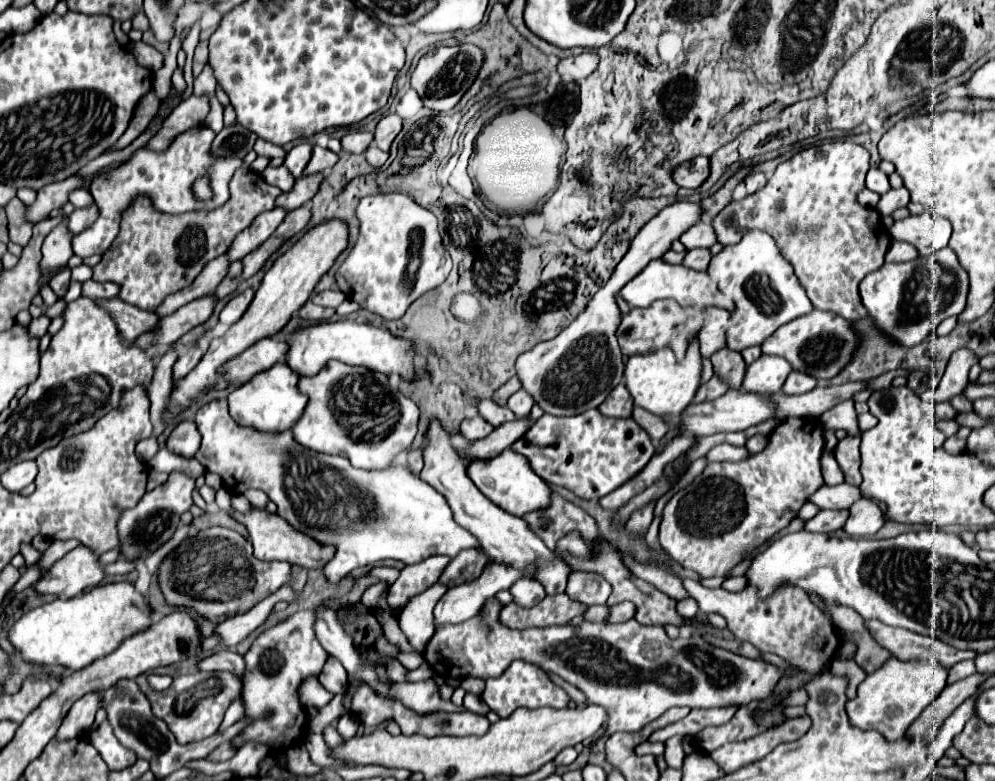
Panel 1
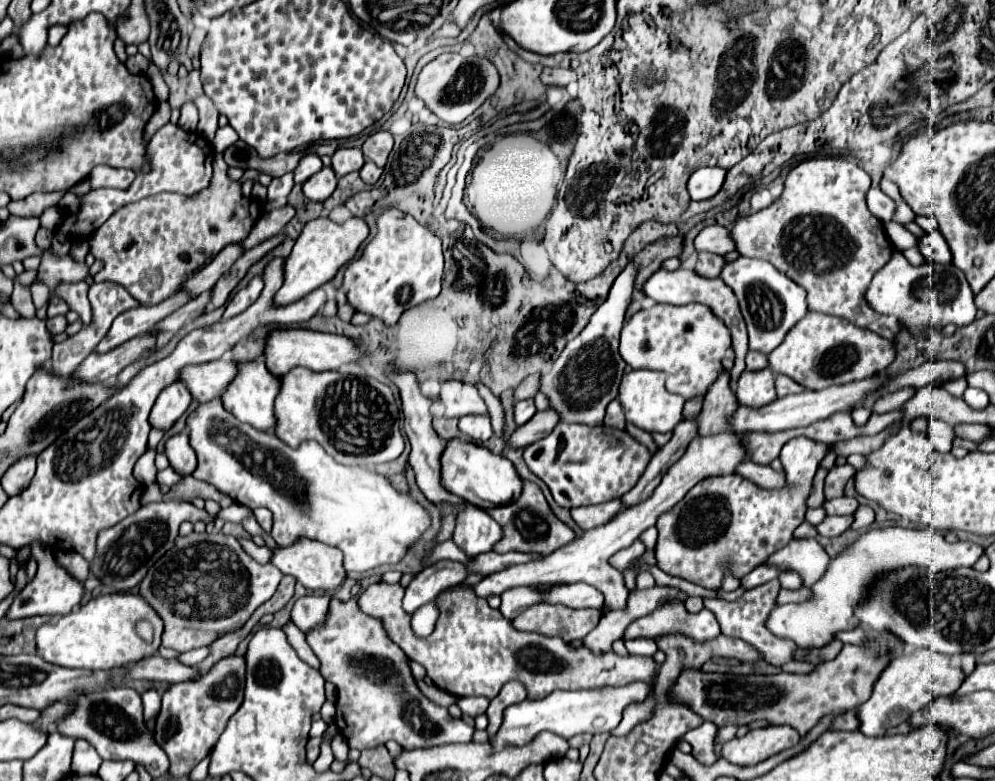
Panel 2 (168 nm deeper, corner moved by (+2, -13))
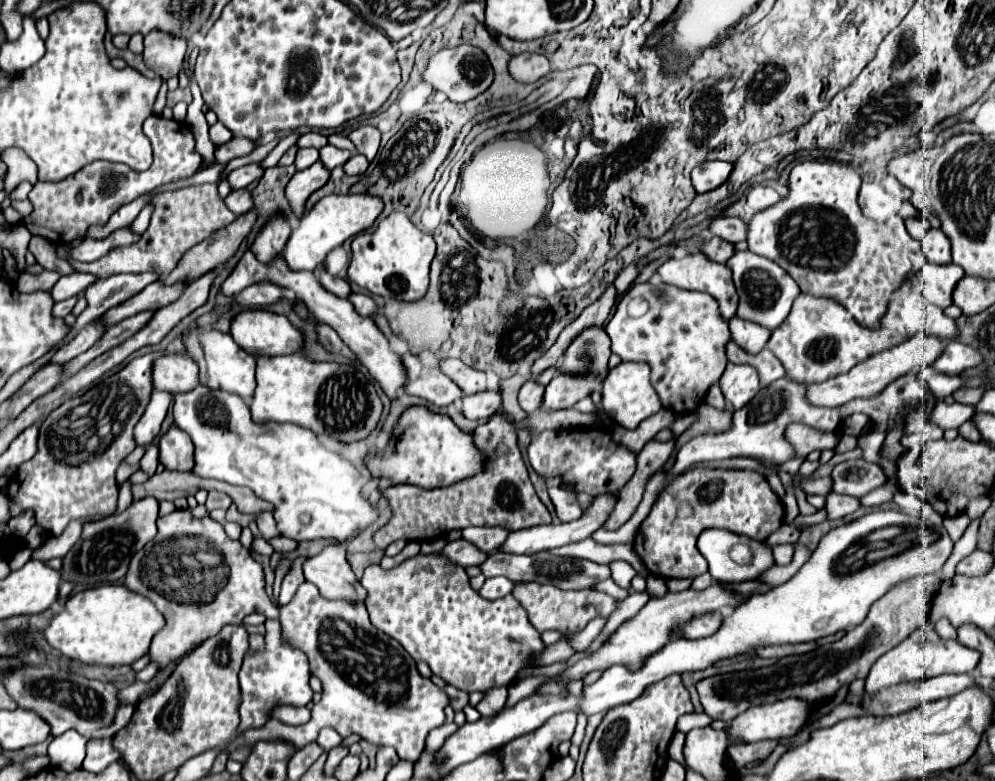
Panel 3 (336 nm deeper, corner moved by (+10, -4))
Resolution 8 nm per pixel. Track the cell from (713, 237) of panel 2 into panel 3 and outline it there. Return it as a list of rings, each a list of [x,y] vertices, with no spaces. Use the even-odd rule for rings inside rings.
[[[717,216],[711,220],[709,230],[713,236],[723,238],[731,244],[745,240],[745,222],[741,218],[729,218],[729,216]]]

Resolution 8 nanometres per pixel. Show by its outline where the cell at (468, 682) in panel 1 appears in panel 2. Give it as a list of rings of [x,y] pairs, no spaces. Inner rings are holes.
[[[461,697],[459,701],[457,701],[457,705],[459,705],[459,709],[465,713],[465,715],[471,715],[471,717],[477,717],[477,715],[481,715],[481,713],[485,713],[485,709],[487,709],[487,705],[489,705],[489,699],[485,699],[485,697]]]

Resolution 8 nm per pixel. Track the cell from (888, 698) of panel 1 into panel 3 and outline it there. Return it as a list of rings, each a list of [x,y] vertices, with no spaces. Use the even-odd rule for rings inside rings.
[[[921,626],[911,636],[907,636],[899,646],[895,646],[887,654],[883,654],[873,664],[873,668],[865,680],[865,692],[873,698],[873,696],[877,696],[877,692],[897,686],[901,682],[917,682],[917,680],[927,680],[927,678],[941,676],[941,674],[967,674],[977,666],[977,662],[979,662],[979,652],[969,650],[953,640],[949,640],[949,642],[941,640],[937,636],[937,632],[927,630],[927,628],[923,630],[923,626]]]

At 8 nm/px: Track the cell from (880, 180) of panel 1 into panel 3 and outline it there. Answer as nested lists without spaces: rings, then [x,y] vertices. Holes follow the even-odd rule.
[[[865,182],[859,190],[859,206],[865,216],[873,220],[885,220],[893,216],[893,196],[883,190],[881,184]]]

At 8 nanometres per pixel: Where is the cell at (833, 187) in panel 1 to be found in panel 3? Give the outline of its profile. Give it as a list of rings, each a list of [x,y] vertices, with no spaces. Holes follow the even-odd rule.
[[[817,160],[799,162],[789,174],[789,194],[777,204],[753,214],[747,220],[747,244],[753,254],[775,260],[783,270],[787,270],[793,276],[793,280],[799,284],[801,292],[819,298],[831,298],[843,304],[861,326],[879,328],[881,316],[885,316],[889,306],[887,294],[901,288],[907,270],[901,260],[901,250],[897,246],[891,246],[887,236],[883,234],[883,228],[861,212],[857,204],[859,186],[861,186],[861,176],[849,164],[817,162]]]

